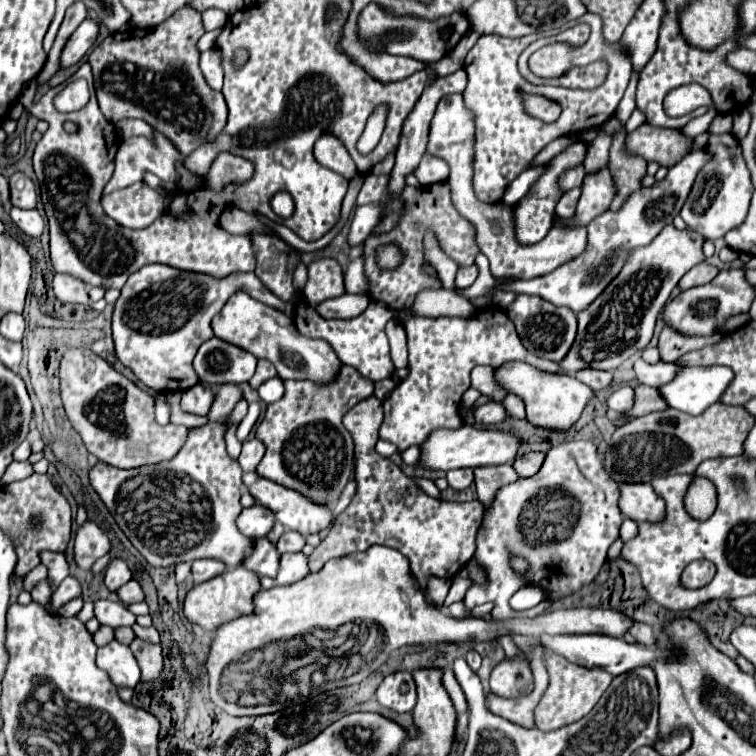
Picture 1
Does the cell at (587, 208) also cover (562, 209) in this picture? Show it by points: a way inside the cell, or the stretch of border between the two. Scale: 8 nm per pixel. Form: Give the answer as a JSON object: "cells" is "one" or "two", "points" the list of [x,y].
{"cells":"two","points":[[565,222],[571,221],[575,217],[577,204],[580,198],[580,188]]}

